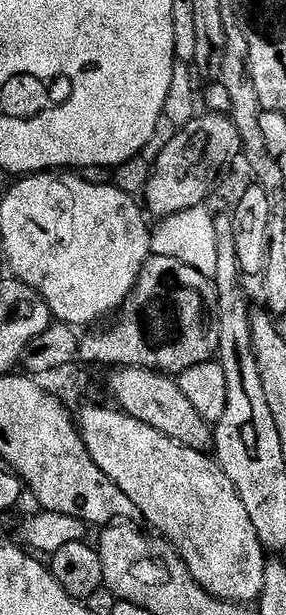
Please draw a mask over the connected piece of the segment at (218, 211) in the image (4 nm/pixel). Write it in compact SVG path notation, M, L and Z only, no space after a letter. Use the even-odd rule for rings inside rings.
M239 154L233 160L235 173L226 177L224 185L219 192L214 193L204 206L190 208L188 211L177 213L174 216L163 218L151 232L151 254L153 256L180 259L196 271L209 278L215 278L219 267L218 240L216 239L215 219L216 216L225 214L238 205L244 199L254 182L252 167L248 164L245 154Z

